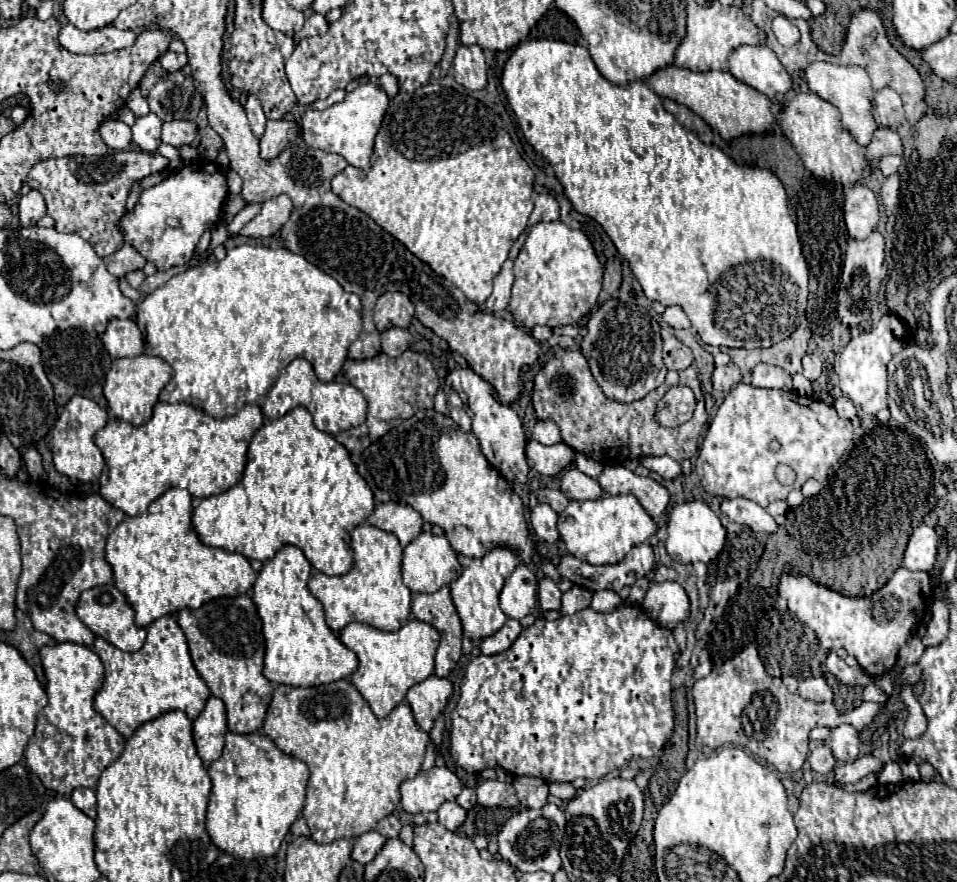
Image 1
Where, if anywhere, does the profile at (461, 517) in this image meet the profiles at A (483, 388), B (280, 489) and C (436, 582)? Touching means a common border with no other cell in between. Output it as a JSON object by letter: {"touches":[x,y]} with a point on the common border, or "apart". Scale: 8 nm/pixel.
{"A":{"touches":[488,461]},"B":{"touches":[365,481]},"C":{"touches":[449,544]}}

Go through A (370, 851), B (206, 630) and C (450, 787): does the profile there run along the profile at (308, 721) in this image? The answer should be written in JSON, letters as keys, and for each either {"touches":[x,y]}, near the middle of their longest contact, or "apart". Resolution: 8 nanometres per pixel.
{"A":{"touches":[363,833]},"B":{"touches":[267,708]},"C":{"touches":[403,781]}}

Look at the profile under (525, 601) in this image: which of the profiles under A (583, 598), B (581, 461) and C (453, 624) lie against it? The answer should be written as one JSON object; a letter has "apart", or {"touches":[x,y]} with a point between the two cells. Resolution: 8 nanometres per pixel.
{"A":"apart","B":"apart","C":"apart"}

